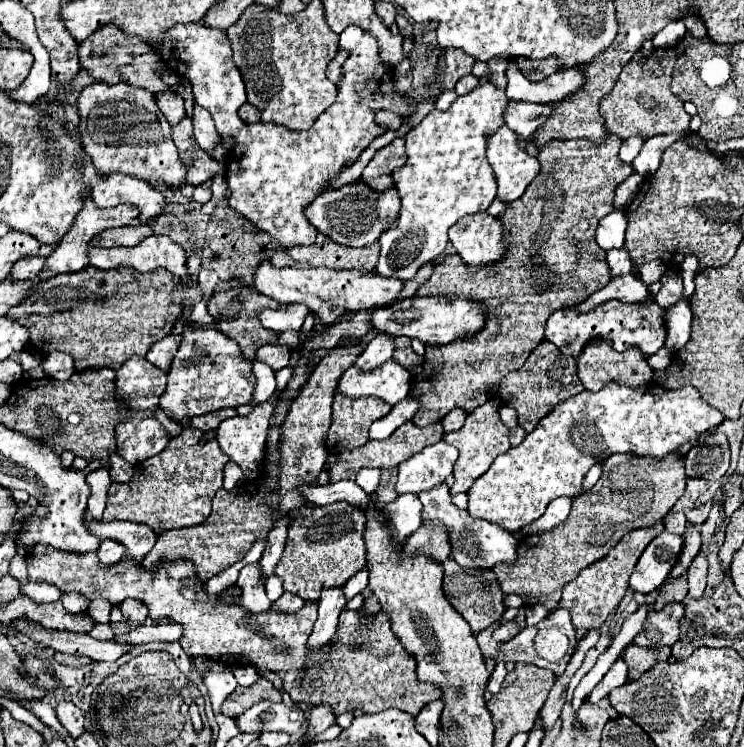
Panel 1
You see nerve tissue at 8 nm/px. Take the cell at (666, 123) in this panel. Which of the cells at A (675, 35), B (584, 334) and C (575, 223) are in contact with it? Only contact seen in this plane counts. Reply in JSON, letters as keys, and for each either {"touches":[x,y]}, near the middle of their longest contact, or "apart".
{"A":{"touches":[664,48]},"B":"apart","C":{"touches":[615,135]}}

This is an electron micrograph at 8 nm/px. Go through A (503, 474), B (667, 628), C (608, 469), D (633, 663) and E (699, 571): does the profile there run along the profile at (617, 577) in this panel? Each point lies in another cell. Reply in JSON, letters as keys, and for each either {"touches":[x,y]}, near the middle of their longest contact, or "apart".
{"A":"apart","B":"apart","C":{"touches":[608,553]},"D":"apart","E":{"touches":[693,559]}}

